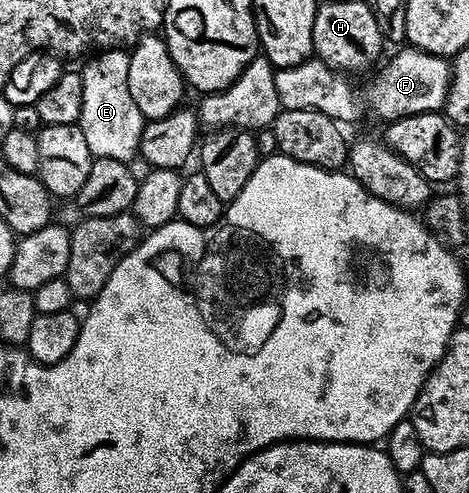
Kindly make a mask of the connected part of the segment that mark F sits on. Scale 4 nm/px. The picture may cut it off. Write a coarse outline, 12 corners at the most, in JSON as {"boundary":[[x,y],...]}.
{"boundary":[[405,45],[368,88],[385,123],[444,109],[449,59]]}

